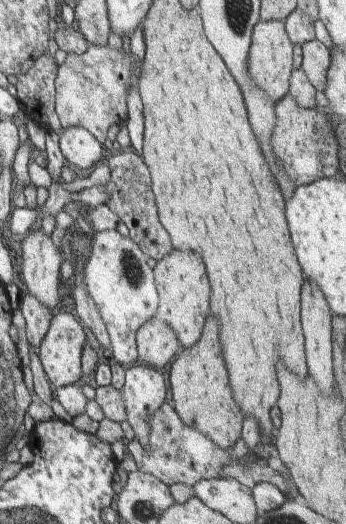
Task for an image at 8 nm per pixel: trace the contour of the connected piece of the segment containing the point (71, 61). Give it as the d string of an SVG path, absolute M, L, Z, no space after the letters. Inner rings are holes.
M108 43L103 46L99 46L96 44L89 44L88 49L83 54L77 54L75 52L67 53L67 59L65 59L65 63L63 65L58 67L57 76L54 82L56 95L56 113L60 120L60 125L62 128L67 127L74 127L74 126L80 126L81 128L84 128L86 131L89 131L94 137L96 141L99 141L99 144L103 145L103 143L106 140L106 132L108 131L109 127L111 125L120 125L121 122L124 120L127 120L128 117L128 92L130 91L130 88L132 87L132 76L134 75L134 72L136 70L140 71L142 69L142 63L143 61L139 60L135 56L132 55L132 53L127 53L127 51L123 51L123 49L113 49L113 47L110 47Z

